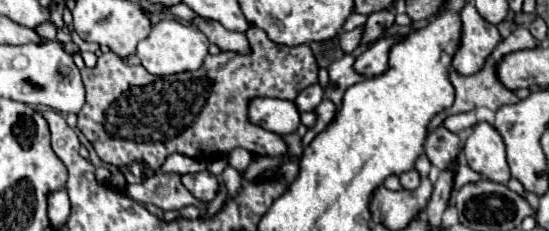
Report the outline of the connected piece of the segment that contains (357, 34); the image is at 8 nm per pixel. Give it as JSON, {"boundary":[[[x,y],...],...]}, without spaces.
{"boundary":[[[361,26],[361,28],[355,28],[353,32],[341,32],[341,34],[339,34],[341,48],[343,48],[347,54],[351,54],[351,52],[359,46],[361,38],[363,38],[363,26]]]}

